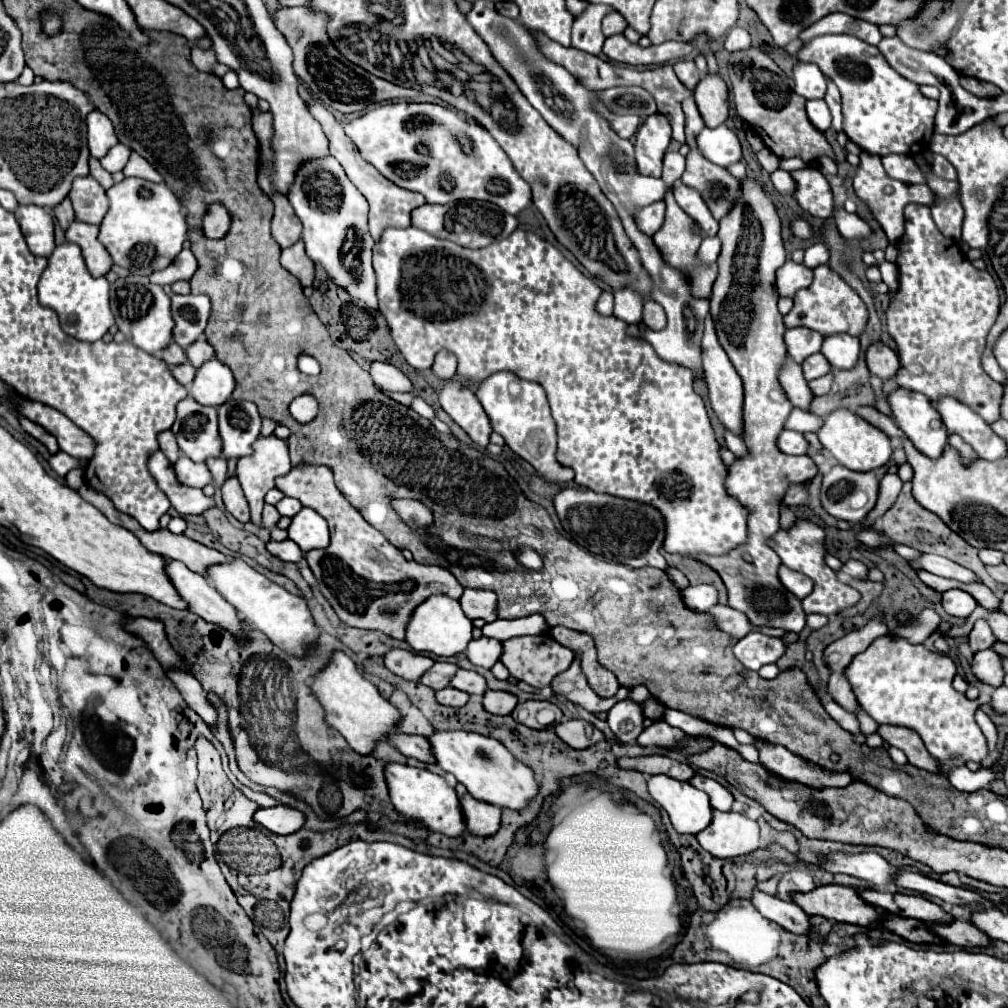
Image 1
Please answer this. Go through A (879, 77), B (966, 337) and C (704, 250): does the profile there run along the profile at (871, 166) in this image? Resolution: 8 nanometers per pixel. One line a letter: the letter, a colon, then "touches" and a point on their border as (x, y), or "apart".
A: touches (871, 153)
B: touches (904, 216)
C: apart

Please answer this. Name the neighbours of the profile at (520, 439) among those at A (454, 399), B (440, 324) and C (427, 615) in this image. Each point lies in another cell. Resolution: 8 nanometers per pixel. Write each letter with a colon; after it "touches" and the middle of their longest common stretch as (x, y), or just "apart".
A: touches (483, 409)
B: touches (549, 407)
C: apart

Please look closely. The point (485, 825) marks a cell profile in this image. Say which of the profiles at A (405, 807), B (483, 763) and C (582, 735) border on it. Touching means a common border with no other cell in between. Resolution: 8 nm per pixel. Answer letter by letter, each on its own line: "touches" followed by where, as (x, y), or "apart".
A: touches (461, 807)
B: touches (477, 798)
C: apart

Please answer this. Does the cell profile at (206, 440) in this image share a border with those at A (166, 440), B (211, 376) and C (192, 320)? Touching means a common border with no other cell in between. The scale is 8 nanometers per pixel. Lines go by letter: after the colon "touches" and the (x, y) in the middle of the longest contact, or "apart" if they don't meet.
A: touches (175, 440)
B: touches (201, 403)
C: apart

